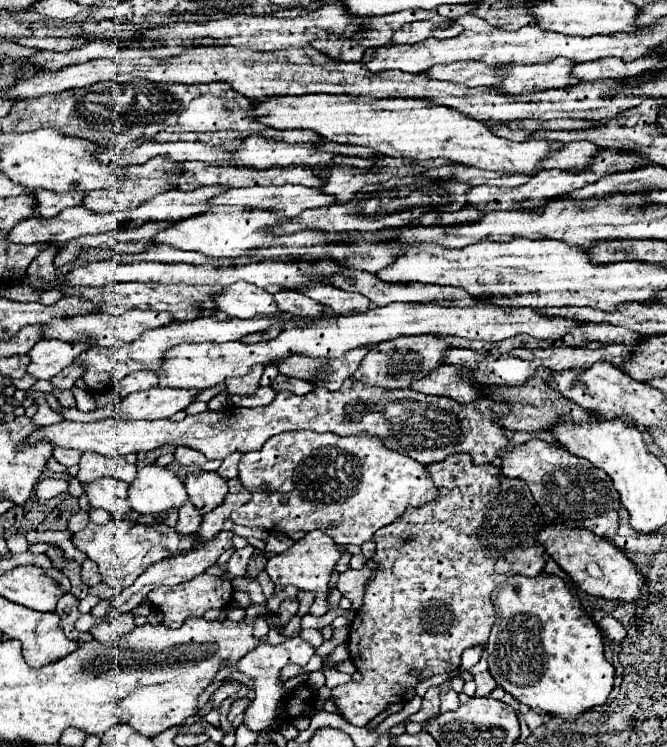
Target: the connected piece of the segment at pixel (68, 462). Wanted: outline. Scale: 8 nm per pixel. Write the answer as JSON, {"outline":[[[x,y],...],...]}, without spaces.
{"outline":[[[54,448],[54,452],[52,452],[52,456],[54,456],[60,464],[64,464],[66,468],[78,464],[80,454],[82,454],[82,452],[76,452],[76,450],[64,450],[64,448]]]}

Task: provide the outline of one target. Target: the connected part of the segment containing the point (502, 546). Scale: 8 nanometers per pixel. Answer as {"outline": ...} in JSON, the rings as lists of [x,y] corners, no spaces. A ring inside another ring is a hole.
{"outline":[[[452,454],[442,462],[436,464],[428,464],[426,472],[430,474],[434,486],[438,488],[438,498],[418,506],[418,508],[406,508],[406,512],[392,524],[380,528],[374,534],[374,542],[376,542],[376,554],[374,554],[374,562],[378,564],[374,570],[374,576],[368,580],[366,588],[364,588],[364,602],[362,608],[356,612],[354,622],[350,624],[350,638],[348,638],[348,650],[350,650],[350,660],[354,662],[354,666],[358,668],[358,672],[362,674],[360,682],[346,682],[342,686],[336,686],[332,690],[332,698],[336,702],[336,706],[340,708],[340,714],[354,726],[366,726],[370,720],[374,720],[380,712],[384,712],[386,708],[390,708],[392,704],[406,704],[416,696],[416,686],[420,680],[424,678],[432,678],[436,674],[448,674],[458,670],[460,666],[460,656],[466,648],[484,644],[488,640],[490,628],[496,620],[494,608],[492,608],[492,592],[498,588],[498,584],[506,582],[510,576],[514,574],[524,574],[524,576],[538,576],[544,570],[544,546],[536,540],[538,532],[546,526],[544,524],[544,516],[530,492],[530,488],[524,484],[524,480],[518,478],[508,478],[500,472],[498,466],[494,464],[486,464],[486,466],[476,466],[472,464],[472,458],[468,454]]]}

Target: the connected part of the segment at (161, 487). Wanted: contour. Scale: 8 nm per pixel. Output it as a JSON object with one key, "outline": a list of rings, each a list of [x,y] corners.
{"outline":[[[152,464],[138,470],[136,480],[130,484],[128,500],[138,514],[164,516],[172,510],[180,510],[188,494],[174,472]]]}

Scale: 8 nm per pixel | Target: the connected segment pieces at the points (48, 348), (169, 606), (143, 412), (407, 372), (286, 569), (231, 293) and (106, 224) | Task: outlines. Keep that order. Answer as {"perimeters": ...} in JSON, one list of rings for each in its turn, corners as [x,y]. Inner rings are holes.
{"perimeters":[[[[40,340],[28,352],[30,364],[28,374],[36,380],[50,380],[62,368],[70,366],[76,356],[80,356],[88,344],[66,344],[62,340]]],[[[196,576],[184,584],[178,586],[160,586],[150,592],[150,602],[164,612],[164,624],[178,628],[186,618],[200,618],[206,610],[212,608],[226,608],[232,602],[232,584],[228,580],[216,578],[216,576]]],[[[150,388],[148,392],[134,392],[120,402],[118,418],[122,420],[158,420],[170,418],[178,410],[184,410],[198,390],[180,388]]],[[[400,336],[394,338],[390,342],[384,342],[376,348],[372,348],[360,368],[354,372],[354,380],[368,384],[368,386],[380,386],[384,390],[398,390],[398,388],[410,388],[410,384],[414,384],[416,380],[428,376],[428,372],[432,372],[432,368],[438,368],[440,364],[444,364],[444,346],[440,350],[438,344],[438,336]]],[[[314,530],[314,532],[308,532],[302,540],[294,542],[294,546],[290,550],[270,556],[268,564],[266,564],[266,572],[272,578],[272,582],[276,582],[276,584],[292,584],[304,592],[312,592],[314,602],[312,602],[308,614],[324,616],[328,612],[326,590],[328,590],[330,574],[332,574],[338,558],[340,558],[340,548],[334,544],[334,540],[328,534],[324,534],[322,530]]],[[[238,282],[228,286],[222,294],[216,296],[218,310],[236,316],[236,318],[252,318],[252,316],[274,316],[278,306],[262,288],[256,288],[246,282]]],[[[72,206],[72,208],[64,208],[64,212],[60,212],[60,216],[56,218],[36,218],[30,216],[28,220],[20,220],[18,224],[14,224],[14,228],[6,234],[6,240],[18,242],[18,244],[36,244],[36,242],[58,242],[58,244],[66,244],[68,240],[74,240],[78,236],[84,234],[98,234],[98,232],[112,232],[116,228],[120,228],[124,224],[124,220],[132,220],[129,212],[108,212],[108,214],[94,214],[82,206]]]]}

